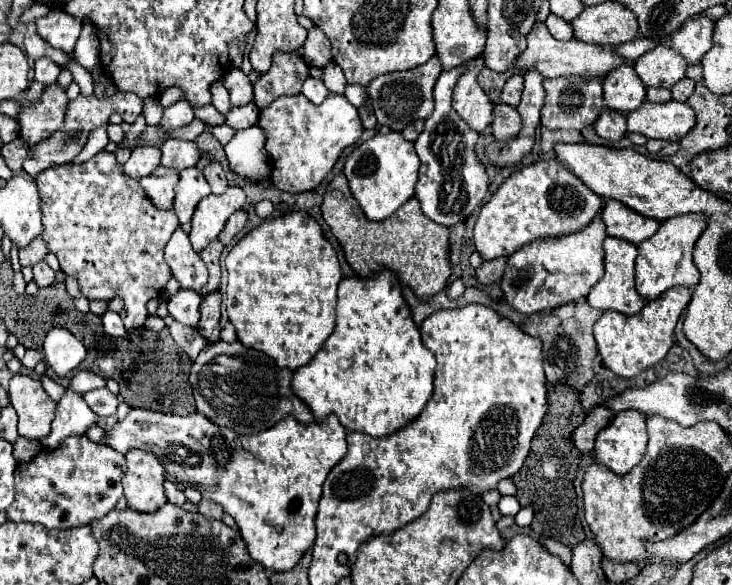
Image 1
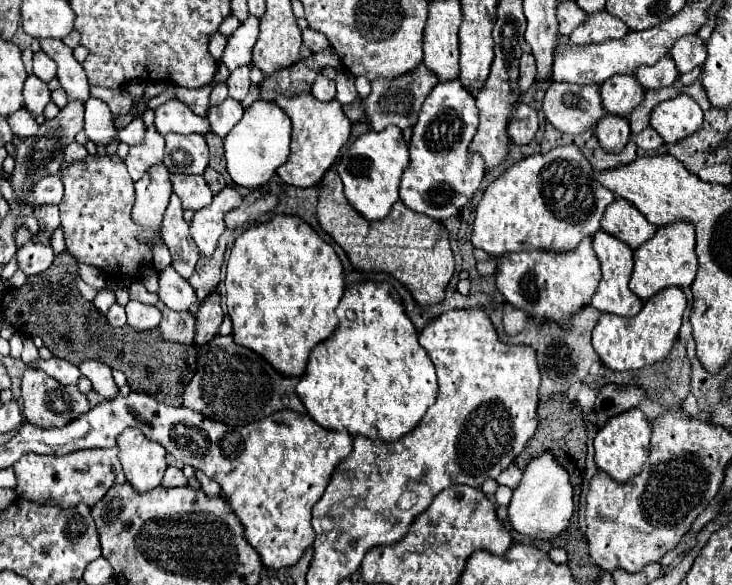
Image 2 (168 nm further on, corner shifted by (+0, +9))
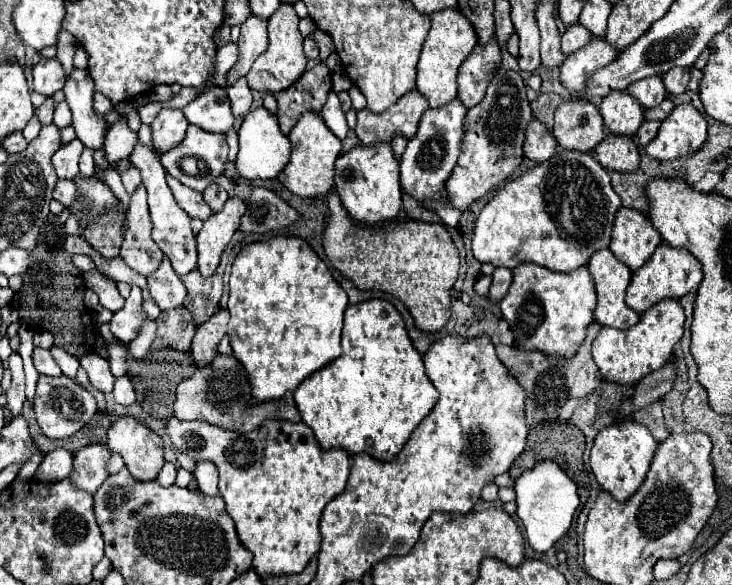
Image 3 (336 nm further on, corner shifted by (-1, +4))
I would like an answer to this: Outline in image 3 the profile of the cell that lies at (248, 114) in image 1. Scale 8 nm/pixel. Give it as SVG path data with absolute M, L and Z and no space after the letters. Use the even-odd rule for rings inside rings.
M224 88L196 96L188 106L184 106L182 112L190 124L196 124L208 132L226 134L234 126L234 114L230 110Z

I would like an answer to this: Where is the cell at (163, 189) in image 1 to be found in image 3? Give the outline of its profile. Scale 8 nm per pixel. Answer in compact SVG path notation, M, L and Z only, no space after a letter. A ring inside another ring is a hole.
M140 184L130 198L128 208L128 238L120 246L120 258L142 276L150 276L160 266L164 254L158 244L150 238L152 220L148 212L146 188Z

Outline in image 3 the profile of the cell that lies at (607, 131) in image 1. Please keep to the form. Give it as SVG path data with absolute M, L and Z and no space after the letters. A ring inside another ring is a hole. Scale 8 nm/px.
M606 134L594 152L596 160L610 170L634 172L640 162L640 150L634 138L622 134Z

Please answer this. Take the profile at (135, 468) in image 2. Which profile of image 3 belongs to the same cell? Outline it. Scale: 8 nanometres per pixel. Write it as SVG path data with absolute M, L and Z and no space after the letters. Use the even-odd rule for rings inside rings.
M134 418L116 420L106 446L124 458L128 472L140 482L156 480L164 466L160 436Z

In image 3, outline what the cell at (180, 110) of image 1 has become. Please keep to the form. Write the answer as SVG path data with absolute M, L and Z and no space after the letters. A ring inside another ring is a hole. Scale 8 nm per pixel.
M162 108L150 126L152 126L154 148L160 152L166 152L168 148L172 148L184 140L188 120L182 110Z

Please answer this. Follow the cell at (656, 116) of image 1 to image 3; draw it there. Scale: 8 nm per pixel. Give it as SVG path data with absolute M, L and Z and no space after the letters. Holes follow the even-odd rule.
M688 104L676 106L666 120L662 120L658 136L644 150L650 158L672 160L696 152L706 140L706 120Z

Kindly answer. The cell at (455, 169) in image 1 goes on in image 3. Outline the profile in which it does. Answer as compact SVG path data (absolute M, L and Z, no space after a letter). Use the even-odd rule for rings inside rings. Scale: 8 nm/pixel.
M450 100L440 108L428 108L418 124L418 132L410 138L406 152L400 158L400 184L404 194L416 198L424 204L424 198L448 198L446 194L446 180L456 166L456 160L462 152L462 140L468 132L466 128L468 108L458 100Z

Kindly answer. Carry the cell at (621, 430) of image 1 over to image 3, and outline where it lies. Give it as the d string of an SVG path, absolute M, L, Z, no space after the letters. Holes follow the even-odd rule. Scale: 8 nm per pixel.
M624 420L618 424L606 426L596 434L596 440L594 440L594 446L590 452L592 472L596 474L596 480L600 482L600 486L604 490L608 490L620 502L624 502L642 484L642 480L650 468L656 446L658 446L658 442L650 434L650 430L644 424L638 424L636 420Z

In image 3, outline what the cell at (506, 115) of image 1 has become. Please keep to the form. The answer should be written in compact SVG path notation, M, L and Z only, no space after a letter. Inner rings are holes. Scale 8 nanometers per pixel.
M532 120L526 126L526 138L524 138L524 156L534 160L534 162L544 162L548 160L554 150L556 150L556 140L550 134L550 130L540 122L540 120Z

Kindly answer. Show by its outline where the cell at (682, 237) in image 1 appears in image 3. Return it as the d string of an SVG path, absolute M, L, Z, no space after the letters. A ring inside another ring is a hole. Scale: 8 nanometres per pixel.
M662 242L656 252L650 256L648 262L644 262L642 268L638 268L636 272L632 272L632 280L630 286L626 290L626 304L636 310L638 314L646 312L648 308L652 308L656 302L664 300L664 298L682 298L688 292L694 292L702 282L702 266L700 262L696 262L694 256L688 256L688 250L680 250L674 248L666 242Z

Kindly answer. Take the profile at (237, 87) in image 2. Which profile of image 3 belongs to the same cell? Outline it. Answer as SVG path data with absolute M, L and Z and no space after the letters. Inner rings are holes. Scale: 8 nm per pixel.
M238 78L234 86L230 86L226 90L230 104L232 104L232 112L234 116L246 116L250 112L250 104L252 104L252 88L248 86L246 78Z

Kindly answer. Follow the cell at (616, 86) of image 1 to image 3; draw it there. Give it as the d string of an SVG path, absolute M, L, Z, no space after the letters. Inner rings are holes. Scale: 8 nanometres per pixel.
M616 90L604 96L600 104L600 114L604 118L604 126L612 134L634 136L644 122L644 108L626 90Z

